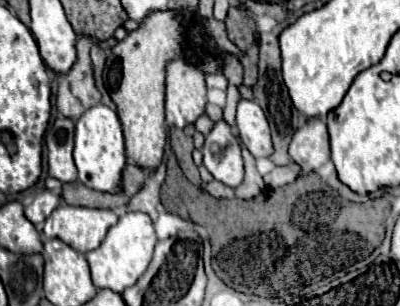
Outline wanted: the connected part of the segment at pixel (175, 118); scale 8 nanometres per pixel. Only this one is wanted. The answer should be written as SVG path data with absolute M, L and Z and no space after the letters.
M185 59L167 63L165 77L165 119L167 125L185 127L205 113L207 87L205 73Z

